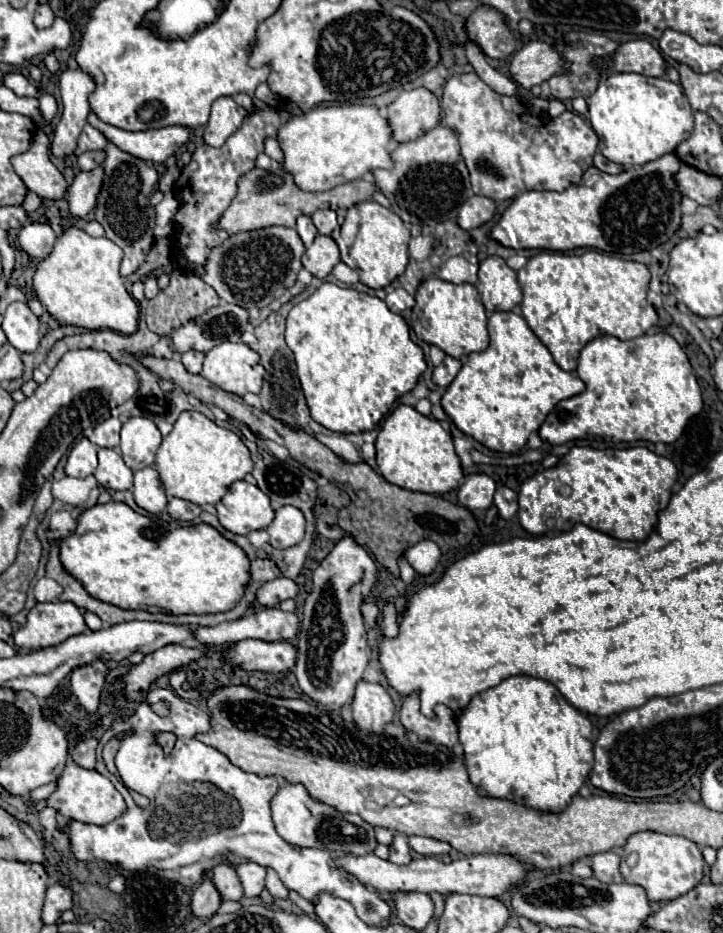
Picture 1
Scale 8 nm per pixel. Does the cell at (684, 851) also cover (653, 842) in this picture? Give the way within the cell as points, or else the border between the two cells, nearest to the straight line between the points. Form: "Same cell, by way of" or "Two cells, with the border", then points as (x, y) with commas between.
Same cell, by way of (665, 840)

